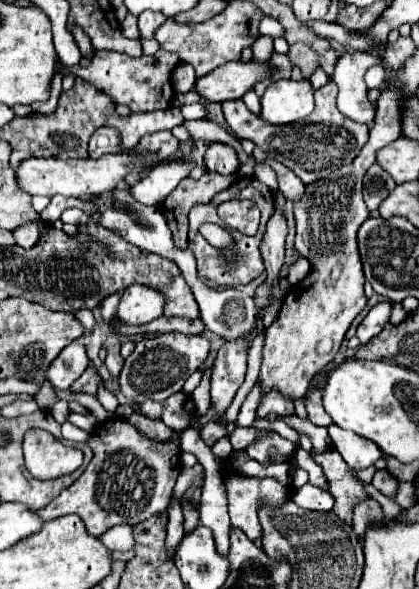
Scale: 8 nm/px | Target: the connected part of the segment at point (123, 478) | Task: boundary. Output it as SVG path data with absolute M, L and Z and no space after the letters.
M112 419L98 425L88 445L94 453L90 465L70 487L38 511L42 521L76 513L84 521L88 535L100 537L114 525L136 525L168 509L174 475L178 479L180 473L180 447L174 441L150 441L126 421Z

